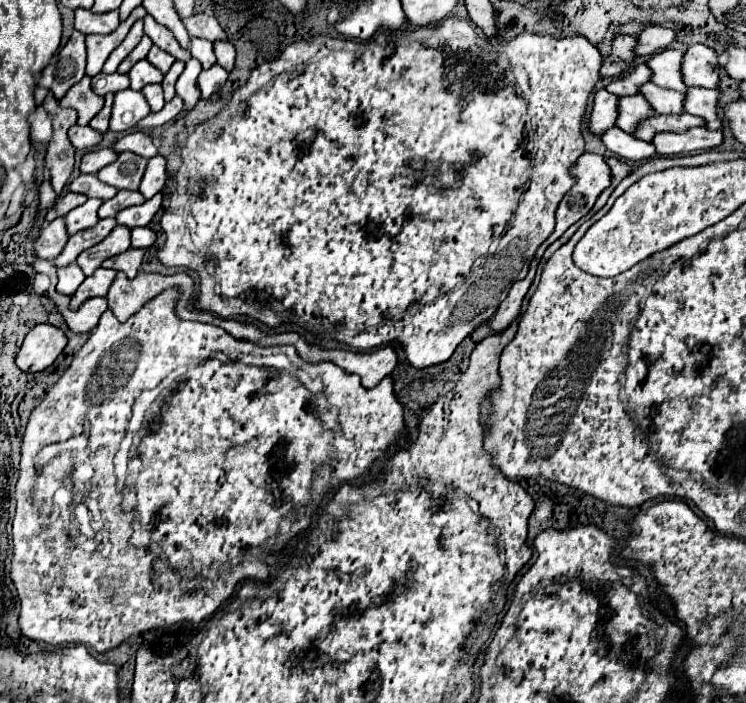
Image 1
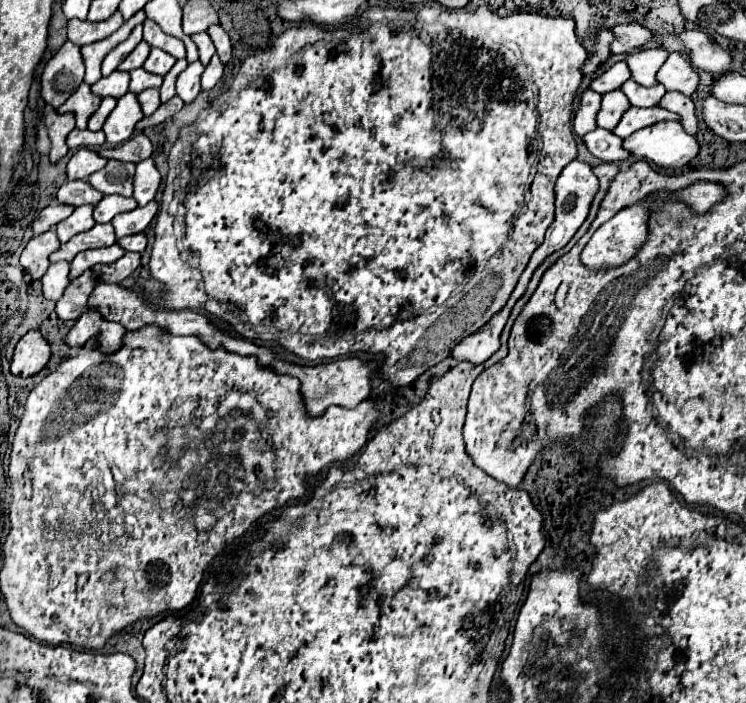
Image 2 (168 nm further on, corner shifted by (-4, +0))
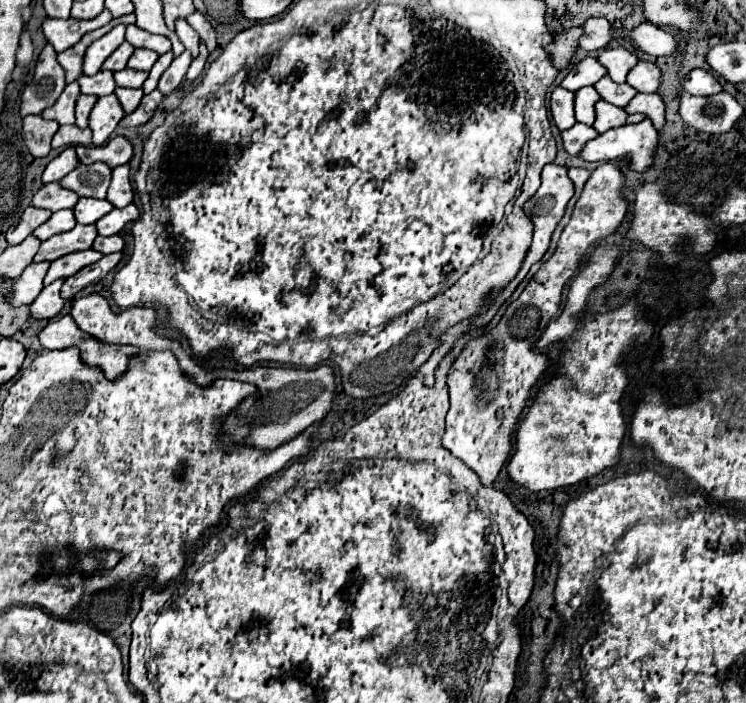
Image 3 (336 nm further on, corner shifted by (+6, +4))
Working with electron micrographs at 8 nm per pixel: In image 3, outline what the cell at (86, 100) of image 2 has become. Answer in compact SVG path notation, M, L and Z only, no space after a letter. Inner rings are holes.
M76 81L66 85L66 89L58 97L58 101L52 107L42 111L42 117L44 119L54 119L60 125L72 125L74 123L74 109L76 109L78 95L80 95L80 85Z

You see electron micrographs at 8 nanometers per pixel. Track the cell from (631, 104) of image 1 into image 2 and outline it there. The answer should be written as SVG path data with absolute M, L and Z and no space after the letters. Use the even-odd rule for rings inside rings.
M610 91L602 95L602 105L596 117L596 125L602 129L612 131L618 125L618 119L622 117L622 113L630 107L630 103L626 101L626 95L622 95L622 91Z

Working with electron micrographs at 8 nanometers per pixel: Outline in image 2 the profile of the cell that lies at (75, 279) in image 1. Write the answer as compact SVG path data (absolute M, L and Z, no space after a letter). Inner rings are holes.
M58 261L58 263L52 263L48 267L46 275L40 279L42 281L42 293L46 299L58 301L62 297L66 285L70 283L68 269L70 269L70 263L66 263L66 261Z

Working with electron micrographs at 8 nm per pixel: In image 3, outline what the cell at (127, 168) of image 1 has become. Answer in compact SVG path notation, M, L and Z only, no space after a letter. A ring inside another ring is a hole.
M104 163L78 165L72 173L68 173L60 185L66 189L74 189L80 197L96 197L106 199L108 185L112 179L112 169Z

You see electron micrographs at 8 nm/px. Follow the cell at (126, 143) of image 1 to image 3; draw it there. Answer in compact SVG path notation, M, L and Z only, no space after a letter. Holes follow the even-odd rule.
M114 137L108 143L94 147L94 145L78 145L76 153L80 157L80 163L96 163L104 161L112 169L118 165L124 165L132 159L132 143L126 137Z

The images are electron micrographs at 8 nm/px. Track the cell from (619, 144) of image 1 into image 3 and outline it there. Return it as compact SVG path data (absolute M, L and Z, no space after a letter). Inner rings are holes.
M576 123L568 131L562 131L562 141L568 155L580 155L580 149L584 149L584 145L596 137L598 137L598 131L584 123Z

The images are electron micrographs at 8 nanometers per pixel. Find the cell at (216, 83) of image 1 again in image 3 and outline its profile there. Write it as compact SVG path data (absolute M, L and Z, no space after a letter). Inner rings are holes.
M200 43L200 55L192 61L192 65L190 65L188 73L186 73L186 79L188 79L188 81L194 81L194 79L204 71L206 61L208 61L208 51L206 51L206 45Z

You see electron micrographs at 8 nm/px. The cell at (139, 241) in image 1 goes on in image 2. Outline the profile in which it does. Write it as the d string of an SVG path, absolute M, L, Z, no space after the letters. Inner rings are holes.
M136 233L136 235L128 235L128 237L122 237L120 241L116 241L124 251L136 251L136 253L142 253L146 249L146 235L144 233Z

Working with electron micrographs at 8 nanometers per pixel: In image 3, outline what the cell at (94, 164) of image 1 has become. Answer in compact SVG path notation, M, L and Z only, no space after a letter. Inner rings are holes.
M68 147L64 149L56 159L52 159L48 163L48 167L44 169L44 175L42 175L42 181L44 183L52 183L52 181L60 181L62 177L66 177L72 169L76 169L78 165L78 155L74 151L74 147Z

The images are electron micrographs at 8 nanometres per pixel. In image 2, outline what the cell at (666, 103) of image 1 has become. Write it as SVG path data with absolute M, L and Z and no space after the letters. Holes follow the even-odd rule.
M626 81L620 89L632 107L654 107L658 105L658 101L662 99L662 95L666 93L666 89L662 85L654 85L654 87L642 87L636 81Z

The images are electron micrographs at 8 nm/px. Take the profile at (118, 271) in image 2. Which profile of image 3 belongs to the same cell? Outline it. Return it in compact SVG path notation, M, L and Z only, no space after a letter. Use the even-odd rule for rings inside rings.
M112 253L112 255L104 255L98 263L94 263L94 267L102 269L102 275L106 275L110 269L114 269L118 265L118 261L122 259L122 253Z

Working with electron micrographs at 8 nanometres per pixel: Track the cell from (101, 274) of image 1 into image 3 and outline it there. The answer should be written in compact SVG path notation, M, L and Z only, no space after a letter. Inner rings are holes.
M58 279L58 281L46 285L42 289L42 293L36 297L36 301L32 301L30 309L32 309L34 319L52 319L62 311L64 303L66 303L66 299L60 295L62 285L64 285L64 279Z

